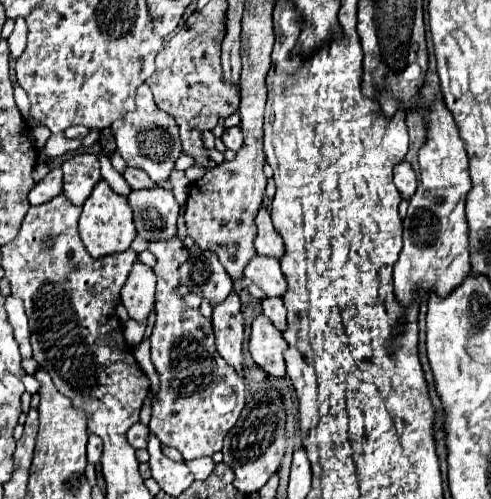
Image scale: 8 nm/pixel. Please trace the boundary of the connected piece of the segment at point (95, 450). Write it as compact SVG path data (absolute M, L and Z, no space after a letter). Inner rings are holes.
M90 434L90 438L88 438L88 462L96 464L102 456L102 448L104 448L102 440L96 434Z

